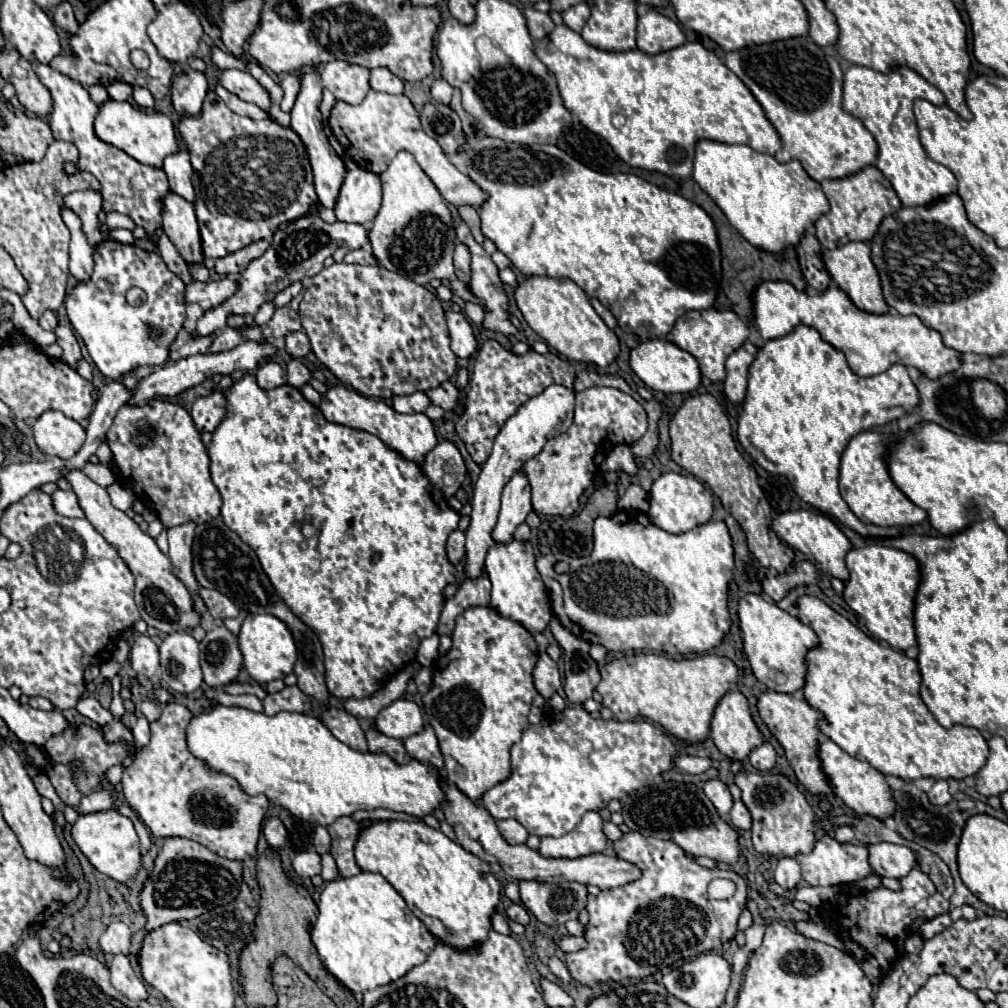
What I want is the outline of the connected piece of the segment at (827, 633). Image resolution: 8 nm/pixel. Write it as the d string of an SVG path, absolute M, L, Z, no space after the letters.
M800 596L796 608L798 608L798 620L810 626L818 636L818 644L812 646L806 654L804 698L814 710L822 712L818 728L824 736L834 740L852 758L868 762L882 774L892 774L906 780L916 780L922 776L960 780L974 776L984 766L988 758L988 744L982 738L982 734L970 726L944 728L924 706L918 692L920 674L916 660L910 660L904 652L898 652L890 646L880 646L850 620L834 612L820 598Z

